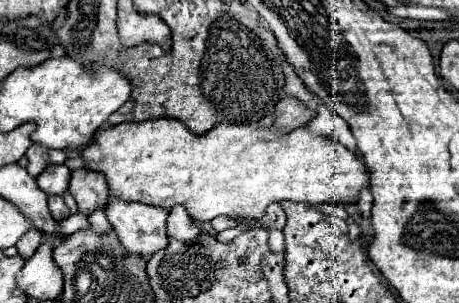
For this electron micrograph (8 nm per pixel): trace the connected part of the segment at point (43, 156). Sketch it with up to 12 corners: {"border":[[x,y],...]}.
{"border":[[39,145],[27,149],[27,173],[39,177],[47,165],[63,163],[65,151]]}

